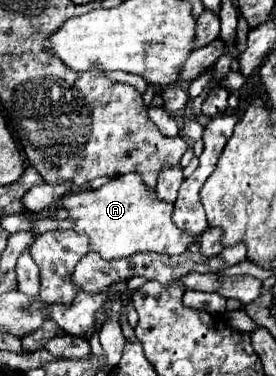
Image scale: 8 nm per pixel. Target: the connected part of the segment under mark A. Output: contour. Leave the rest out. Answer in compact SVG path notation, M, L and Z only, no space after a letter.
M129 172L121 178L113 178L97 190L83 190L67 194L61 206L75 222L75 232L91 238L91 250L99 252L105 260L125 258L137 252L157 254L183 254L191 244L199 242L199 236L185 234L173 226L173 204L157 198L157 192L147 188L137 172Z

